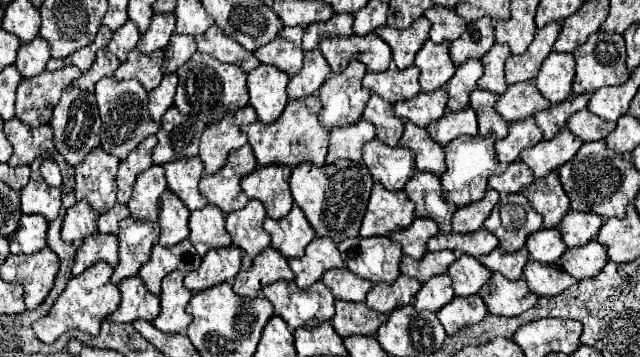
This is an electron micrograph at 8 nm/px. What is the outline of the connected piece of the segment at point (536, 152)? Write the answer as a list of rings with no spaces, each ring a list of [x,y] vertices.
[[[564,126],[552,140],[540,140],[534,148],[522,150],[520,160],[534,172],[536,178],[542,178],[558,166],[566,164],[582,144],[584,142]]]

